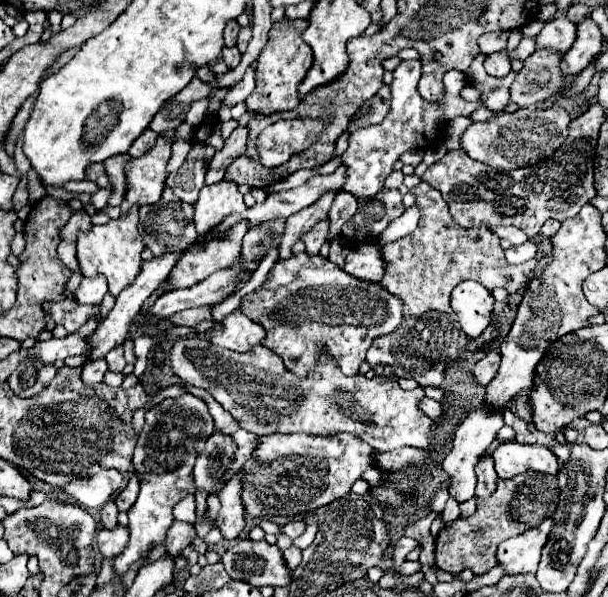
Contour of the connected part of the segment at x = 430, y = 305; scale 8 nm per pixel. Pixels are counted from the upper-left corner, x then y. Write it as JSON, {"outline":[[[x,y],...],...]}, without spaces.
{"outline":[[[418,183],[410,193],[416,197],[416,205],[422,213],[418,229],[382,247],[388,265],[386,275],[380,279],[380,285],[404,299],[404,321],[400,329],[372,343],[366,361],[370,365],[382,363],[402,367],[394,369],[396,377],[416,379],[420,387],[440,387],[448,365],[466,353],[466,341],[450,305],[452,289],[466,279],[474,279],[488,289],[504,287],[508,293],[516,293],[528,287],[538,261],[530,259],[522,265],[508,265],[500,247],[500,237],[490,229],[464,229],[456,225],[448,213],[448,203],[428,183]]]}

